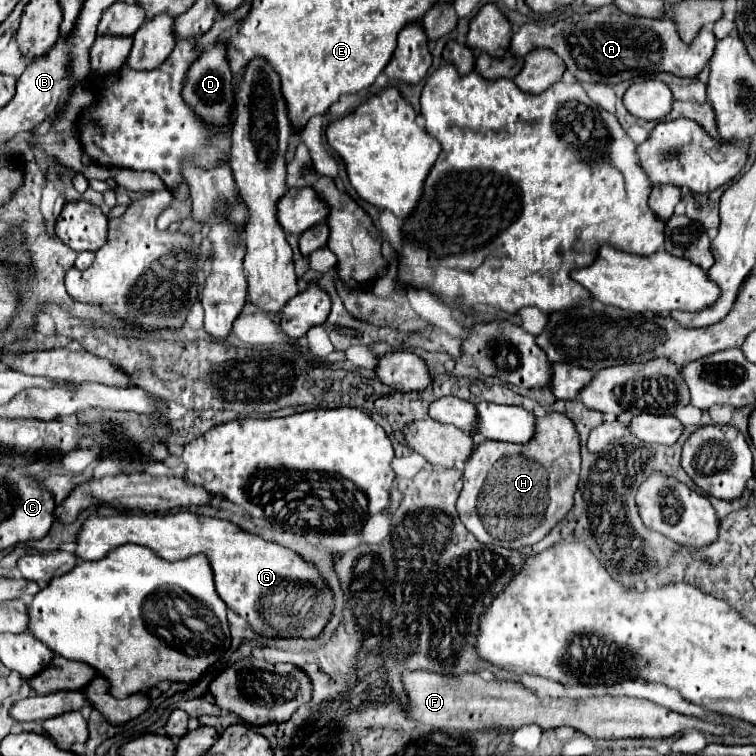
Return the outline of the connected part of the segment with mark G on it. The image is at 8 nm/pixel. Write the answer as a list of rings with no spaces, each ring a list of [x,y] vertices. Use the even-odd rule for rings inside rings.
[[[191,512],[177,514],[91,514],[79,534],[75,556],[79,560],[99,560],[111,548],[121,544],[139,544],[151,548],[163,560],[175,562],[195,554],[205,554],[213,570],[215,588],[221,600],[245,618],[257,634],[263,636],[317,636],[323,632],[331,610],[333,594],[323,582],[321,574],[301,560],[289,548],[265,542],[257,536],[241,532],[227,520],[199,516]],[[319,608],[319,610],[317,610]]]

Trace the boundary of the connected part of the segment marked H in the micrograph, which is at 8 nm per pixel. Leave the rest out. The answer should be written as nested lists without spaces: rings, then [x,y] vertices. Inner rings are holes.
[[[565,414],[537,418],[537,430],[525,444],[485,440],[465,462],[463,490],[457,500],[459,518],[483,544],[533,546],[573,508],[579,466],[579,434]]]

